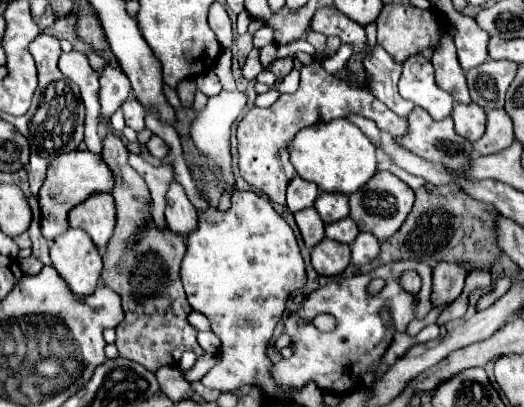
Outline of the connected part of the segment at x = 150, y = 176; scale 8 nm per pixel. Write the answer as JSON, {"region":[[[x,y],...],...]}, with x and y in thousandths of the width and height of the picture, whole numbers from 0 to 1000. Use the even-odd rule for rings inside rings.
{"region":[[[248,378],[248,403],[267,423],[267,432],[279,442],[286,477],[290,477],[290,526],[294,526],[294,545],[302,560],[313,560],[313,506],[317,506],[317,472],[321,457],[332,442],[332,423],[324,408],[286,408],[279,393],[271,393],[260,378]]]}

